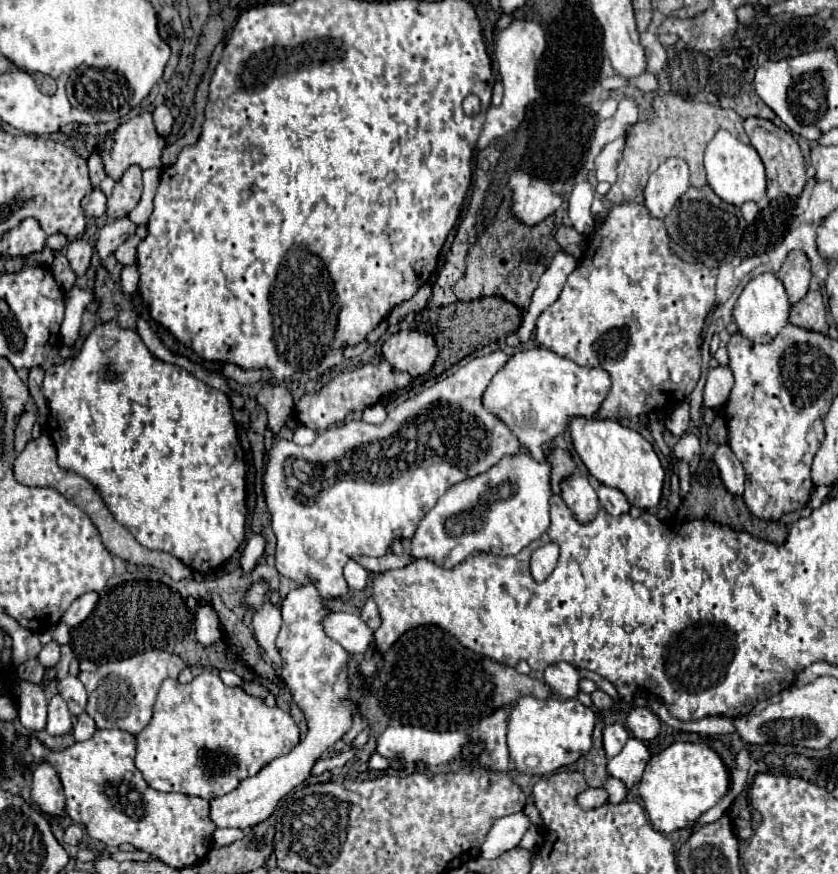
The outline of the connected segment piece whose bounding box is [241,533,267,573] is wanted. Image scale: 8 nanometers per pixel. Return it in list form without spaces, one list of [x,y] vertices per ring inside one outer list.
[[[253,533],[249,537],[247,547],[245,547],[243,555],[241,555],[241,567],[243,567],[245,573],[249,573],[253,569],[253,561],[259,561],[259,557],[265,551],[265,545],[267,545],[267,541],[265,541],[265,537],[261,533]]]

